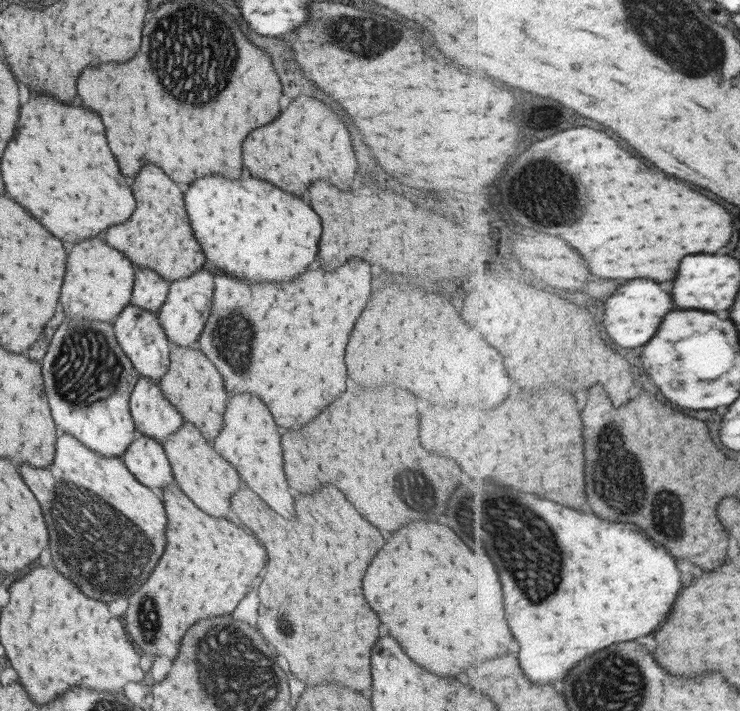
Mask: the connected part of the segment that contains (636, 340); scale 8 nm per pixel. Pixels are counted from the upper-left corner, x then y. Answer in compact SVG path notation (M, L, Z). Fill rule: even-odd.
M632 280L624 284L616 294L613 294L608 302L603 302L606 310L603 326L606 335L624 348L638 348L646 346L658 334L661 324L670 312L678 310L672 300L672 294L662 288L662 284L654 280Z

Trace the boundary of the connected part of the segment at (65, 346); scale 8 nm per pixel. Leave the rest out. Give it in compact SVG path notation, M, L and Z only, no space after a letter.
M66 318L52 336L48 354L42 360L42 374L44 374L48 402L52 408L52 418L62 432L72 434L86 449L93 450L106 458L121 457L125 454L138 434L131 417L129 400L140 374L118 344L112 323Z

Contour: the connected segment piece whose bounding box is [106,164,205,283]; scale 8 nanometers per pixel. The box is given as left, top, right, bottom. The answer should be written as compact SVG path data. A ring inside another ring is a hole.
M148 164L136 176L132 192L136 198L136 212L126 224L112 226L106 232L106 244L130 258L135 270L151 268L169 283L188 278L204 268L205 256L188 224L184 194L180 192L178 184L174 184L160 168Z

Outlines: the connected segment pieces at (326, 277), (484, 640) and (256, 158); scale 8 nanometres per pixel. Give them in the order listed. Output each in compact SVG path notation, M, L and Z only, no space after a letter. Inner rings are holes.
M354 258L334 272L308 270L298 276L298 280L274 286L248 286L246 282L234 280L221 270L214 270L212 274L215 282L212 308L197 347L218 368L224 378L226 390L234 394L248 392L260 396L260 400L270 408L276 424L280 424L282 428L300 428L314 420L324 408L332 404L332 400L336 400L346 390L346 386L342 386L346 382L344 350L348 336L360 312L366 308L372 292L370 264Z
M410 522L386 544L366 570L364 598L416 664L436 676L452 678L472 662L488 662L512 650L518 640L506 620L500 572L488 554L472 552L438 522Z
M296 98L274 124L256 128L242 144L242 158L254 178L266 180L296 196L304 196L316 180L328 180L338 190L350 190L358 170L350 132L338 114L316 98Z

